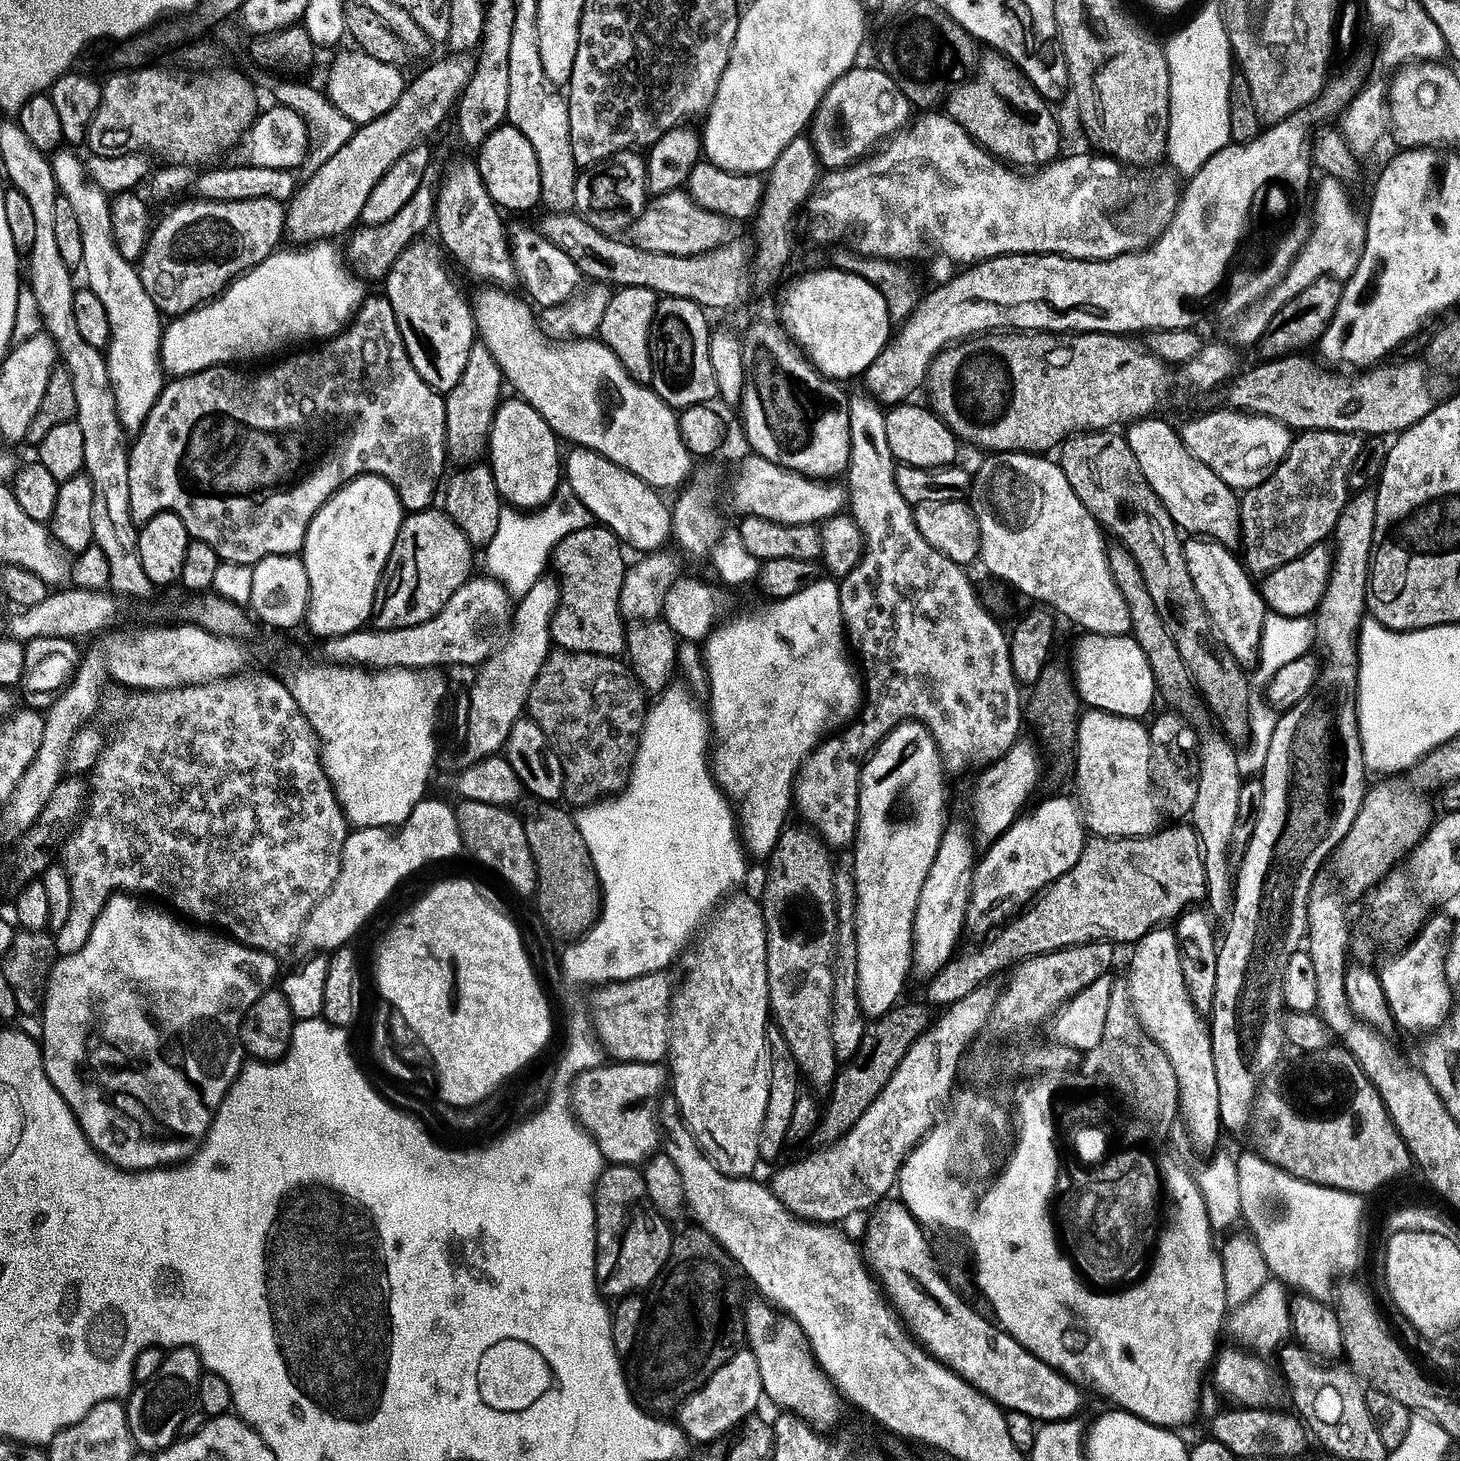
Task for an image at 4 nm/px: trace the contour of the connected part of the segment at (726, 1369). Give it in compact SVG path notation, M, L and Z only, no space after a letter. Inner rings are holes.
M740 1350L713 1377L706 1381L703 1387L687 1397L678 1409L678 1427L689 1441L696 1444L710 1444L718 1436L724 1436L728 1431L739 1429L745 1420L761 1411L760 1403L764 1404L766 1397L763 1390L762 1375L758 1360L751 1350Z

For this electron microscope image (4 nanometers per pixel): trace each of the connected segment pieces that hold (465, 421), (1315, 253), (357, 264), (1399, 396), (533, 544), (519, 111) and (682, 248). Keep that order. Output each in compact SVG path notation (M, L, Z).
M478 342L470 350L466 371L454 390L447 393L446 434L448 435L448 459L456 466L471 466L485 459L488 441L492 435L492 423L502 402L500 396L502 373L487 343Z
M1331 178L1321 179L1320 189L1315 189L1316 216L1311 221L1312 232L1304 249L1297 254L1296 261L1290 272L1283 278L1281 284L1263 301L1250 308L1239 320L1231 325L1233 345L1248 348L1254 344L1259 345L1268 332L1272 320L1286 306L1286 302L1294 302L1306 286L1314 286L1319 280L1339 280L1347 282L1358 270L1358 262L1364 253L1364 239L1368 233L1366 220L1363 215L1356 213L1352 200L1343 183Z
M432 174L425 175L418 194L414 194L414 198L410 198L410 202L406 202L403 210L390 222L377 226L364 226L360 228L361 232L356 230L351 233L352 241L348 244L348 252L346 248L346 260L351 271L359 279L365 282L371 282L371 280L387 281L394 262L398 262L398 258L402 258L405 250L427 233L424 232L427 228L433 227L436 218L437 191L437 177L432 177Z
M1304 354L1274 358L1249 372L1241 371L1227 385L1229 409L1249 412L1282 422L1297 433L1334 432L1356 435L1394 436L1414 427L1432 413L1436 398L1426 382L1425 363L1410 360L1397 367L1380 364L1363 371L1352 380L1316 366Z
M567 484L560 485L551 502L541 509L530 513L514 510L510 514L510 518L503 519L501 530L494 534L484 556L487 575L503 585L509 596L519 602L545 577L557 545L570 534L593 527L596 519Z
M548 78L544 82L510 80L507 114L509 125L522 133L538 157L539 173L542 175L541 203L575 203L580 169L576 165L573 143L570 141L569 106L557 85L552 84Z
M677 190L667 192L664 196L657 196L649 203L632 225L630 240L637 248L654 254L702 256L715 251L729 239L728 228L729 221L723 216L698 206L698 202L694 202L687 191Z

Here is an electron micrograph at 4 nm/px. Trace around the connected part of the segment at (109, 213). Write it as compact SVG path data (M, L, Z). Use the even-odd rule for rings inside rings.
M57 151L51 157L52 169L56 172L56 181L61 193L68 199L70 206L74 206L74 214L78 214L80 219L82 246L86 246L82 275L88 279L85 280L87 288L94 294L98 294L102 306L106 306L106 315L110 318L112 337L108 340L106 359L108 373L112 379L112 392L116 396L116 409L120 415L120 421L125 433L136 434L144 427L150 410L154 410L161 392L166 387L166 376L162 371L160 362L160 343L164 341L165 330L165 325L163 323L160 324L162 313L154 306L146 286L142 286L142 278L137 265L129 263L120 253L119 246L116 245L113 236L113 209L110 207L109 197L102 189L89 181L88 173L82 160L80 164L79 158L74 153L64 151Z

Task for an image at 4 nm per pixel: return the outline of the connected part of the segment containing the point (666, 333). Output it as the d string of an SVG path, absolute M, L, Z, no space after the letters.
M663 297L656 305L656 322L650 338L652 359L651 389L671 408L683 410L699 404L711 405L720 395L714 362L710 358L713 329L708 328L709 313L686 298Z

